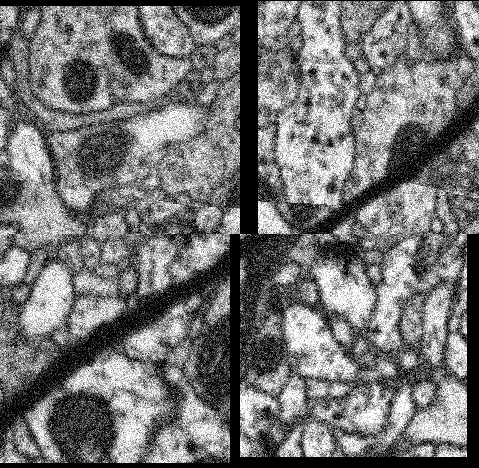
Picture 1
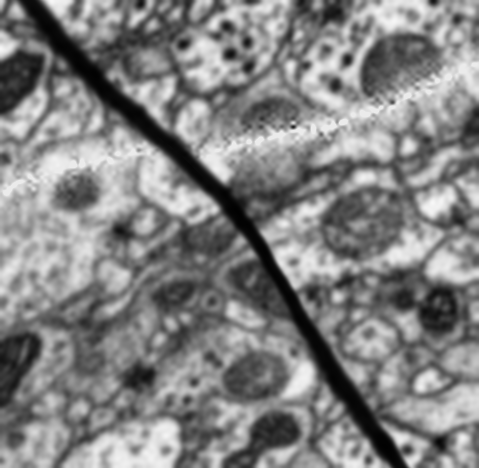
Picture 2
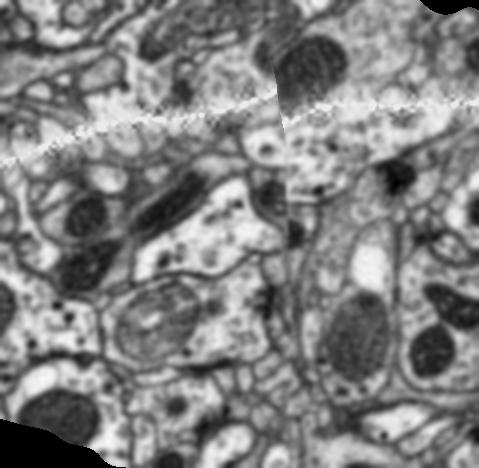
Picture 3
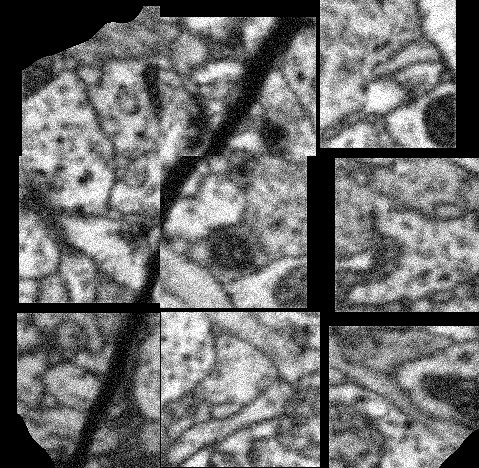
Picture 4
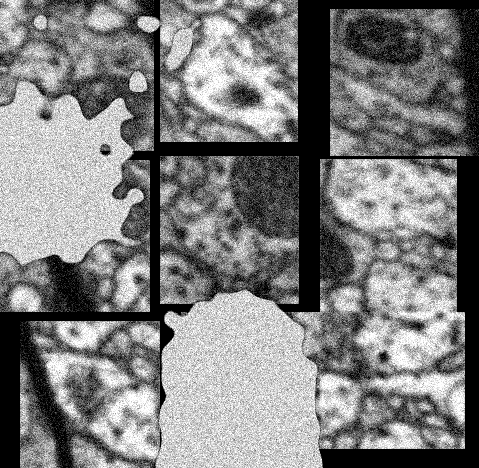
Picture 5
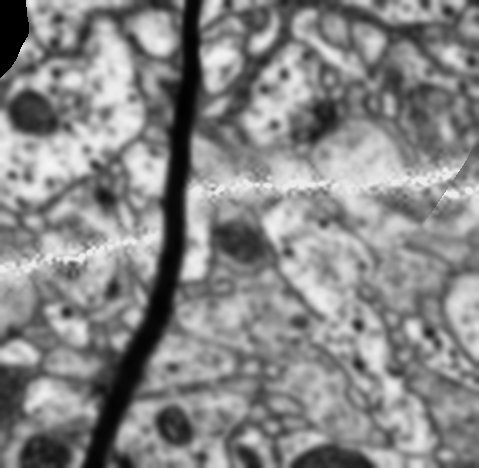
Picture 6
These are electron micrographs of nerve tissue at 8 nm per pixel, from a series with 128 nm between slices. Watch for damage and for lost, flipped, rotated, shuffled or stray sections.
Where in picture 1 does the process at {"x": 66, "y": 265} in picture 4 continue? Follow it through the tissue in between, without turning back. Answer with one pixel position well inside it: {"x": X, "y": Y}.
{"x": 363, "y": 411}

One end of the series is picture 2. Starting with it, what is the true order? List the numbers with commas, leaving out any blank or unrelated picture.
2, 5, 3, 1, 6, 4

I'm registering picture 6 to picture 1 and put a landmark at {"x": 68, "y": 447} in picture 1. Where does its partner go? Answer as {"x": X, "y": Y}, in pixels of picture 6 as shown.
{"x": 7, "y": 112}

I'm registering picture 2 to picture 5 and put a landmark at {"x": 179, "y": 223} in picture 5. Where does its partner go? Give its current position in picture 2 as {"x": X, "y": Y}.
{"x": 425, "y": 154}

